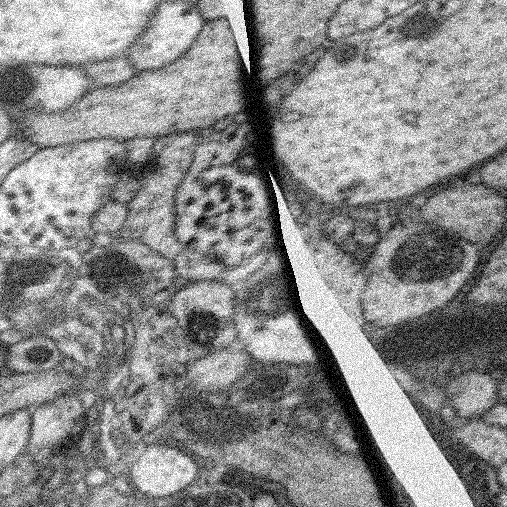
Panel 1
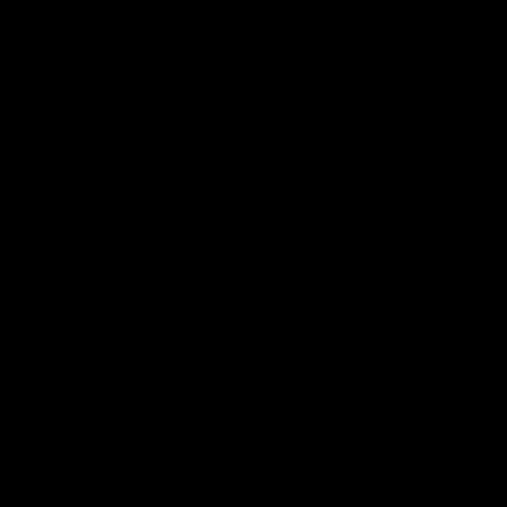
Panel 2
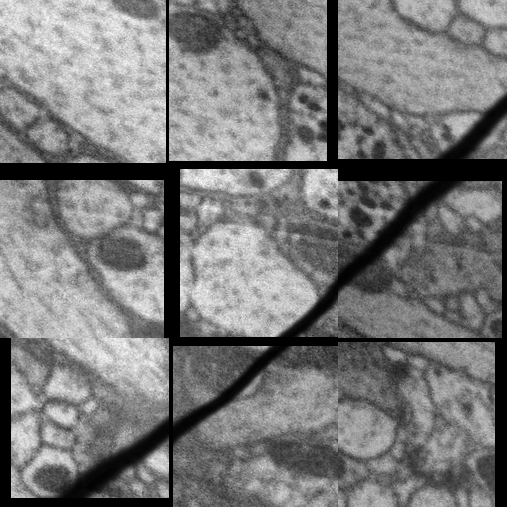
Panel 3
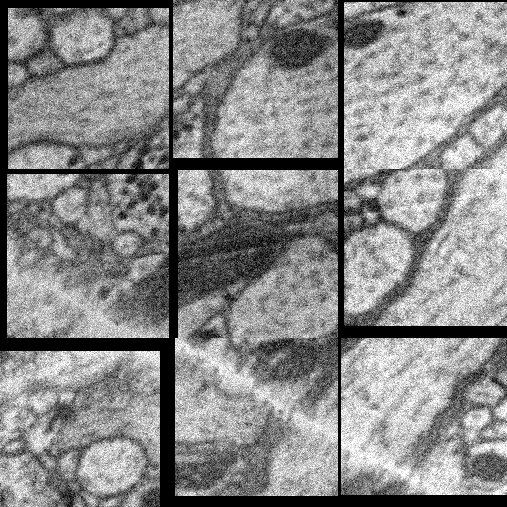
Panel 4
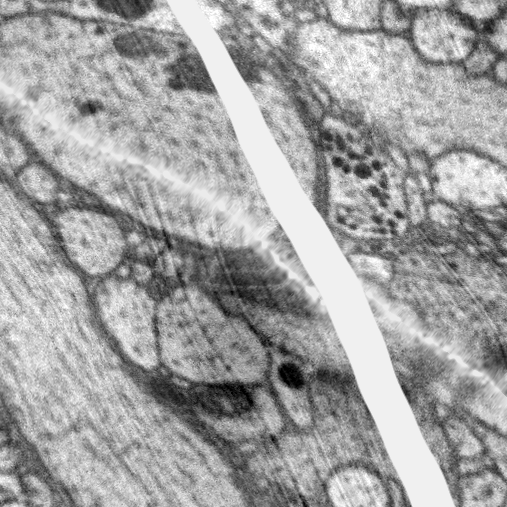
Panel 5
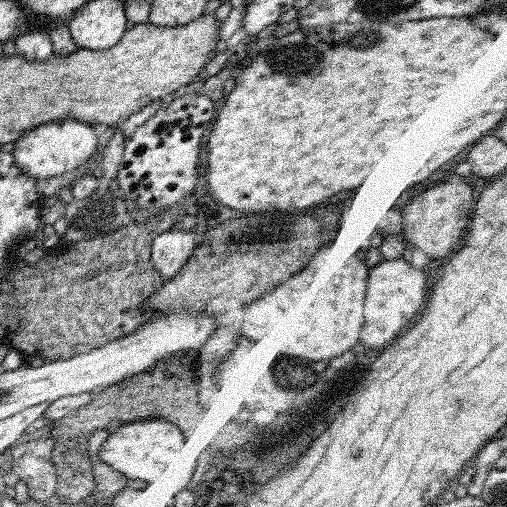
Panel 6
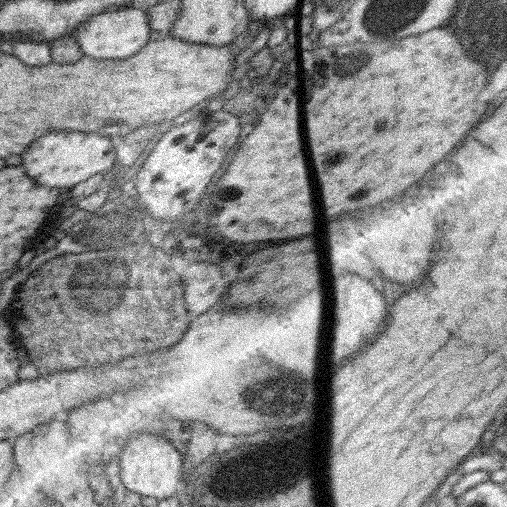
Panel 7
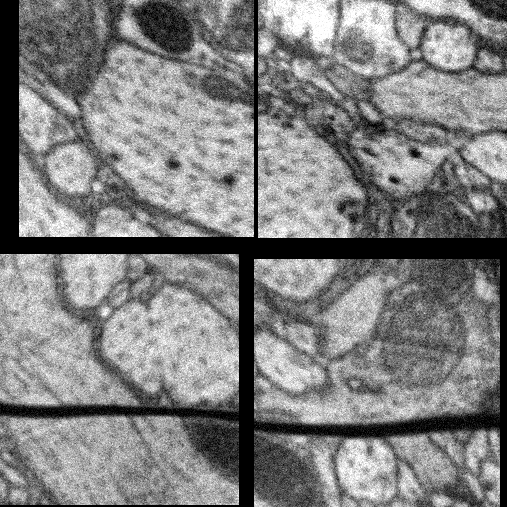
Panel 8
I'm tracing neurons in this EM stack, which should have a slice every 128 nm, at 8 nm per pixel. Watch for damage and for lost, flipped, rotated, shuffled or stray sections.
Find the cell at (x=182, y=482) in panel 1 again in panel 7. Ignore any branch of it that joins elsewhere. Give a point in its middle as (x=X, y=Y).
(x=151, y=466)

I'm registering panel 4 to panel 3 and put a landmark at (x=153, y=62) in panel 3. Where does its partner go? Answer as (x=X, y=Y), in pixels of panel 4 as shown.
(x=360, y=85)

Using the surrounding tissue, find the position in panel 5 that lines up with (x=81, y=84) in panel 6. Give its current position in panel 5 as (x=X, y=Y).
(x=458, y=100)

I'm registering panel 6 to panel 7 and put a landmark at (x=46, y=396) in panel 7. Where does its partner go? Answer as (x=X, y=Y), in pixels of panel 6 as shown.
(x=18, y=391)

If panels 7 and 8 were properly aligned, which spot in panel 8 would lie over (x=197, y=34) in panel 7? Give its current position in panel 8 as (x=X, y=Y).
(x=371, y=57)

